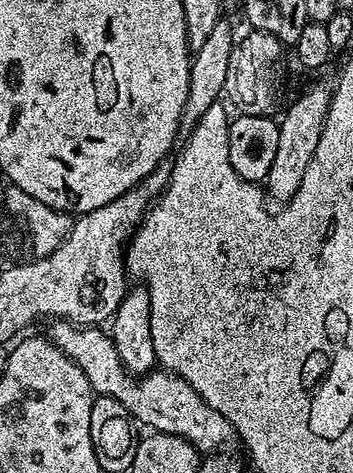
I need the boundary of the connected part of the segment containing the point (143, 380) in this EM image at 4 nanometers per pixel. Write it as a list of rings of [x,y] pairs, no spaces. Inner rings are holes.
[[[62,320],[52,321],[50,326],[51,343],[61,348],[61,352],[65,352],[65,356],[69,356],[69,360],[73,360],[73,364],[85,372],[85,380],[89,380],[92,391],[96,395],[104,394],[121,400],[140,427],[147,426],[143,428],[157,434],[177,434],[189,440],[189,444],[193,444],[193,448],[203,456],[227,452],[232,449],[231,445],[236,445],[237,435],[229,420],[225,420],[217,408],[211,408],[179,374],[156,368],[136,376],[117,354],[117,348],[106,329],[76,326],[73,322]]]

